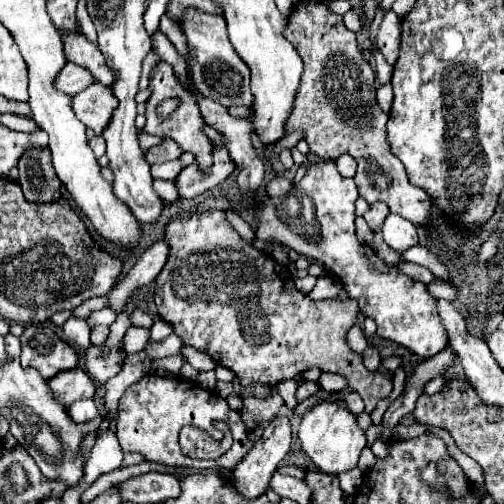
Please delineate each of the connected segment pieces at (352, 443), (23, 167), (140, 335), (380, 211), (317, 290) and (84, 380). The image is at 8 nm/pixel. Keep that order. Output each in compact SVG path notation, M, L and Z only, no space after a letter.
M330 400L316 404L304 414L298 428L298 438L300 438L302 450L310 456L316 468L326 474L340 474L340 472L352 470L358 462L362 448L368 444L364 430L356 422L356 416L342 404L336 404Z
M34 150L18 164L20 186L28 202L46 204L62 198L62 182L50 162L50 150Z
M130 326L128 332L126 332L126 336L124 336L124 350L126 350L126 354L142 352L146 348L148 340L150 340L150 330Z
M374 202L370 206L370 210L364 214L364 220L368 222L368 226L372 230L380 230L384 220L386 220L386 216L388 216L388 206L384 202Z
M325 272L322 275L326 276L318 277L315 287L308 294L312 300L334 298L336 295L338 296L343 288L342 283L338 280L338 277L334 276L332 272Z
M82 368L68 370L66 374L58 374L58 378L52 378L48 382L50 382L50 390L54 390L54 396L62 404L72 404L76 400L94 398L96 394L96 386L92 378Z

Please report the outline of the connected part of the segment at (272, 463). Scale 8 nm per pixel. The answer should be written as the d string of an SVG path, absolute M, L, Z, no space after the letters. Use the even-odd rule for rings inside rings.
M276 416L264 426L260 440L254 444L254 448L242 458L242 462L232 472L232 482L244 498L258 498L268 490L268 482L274 470L280 466L282 458L290 452L290 442L292 442L292 430L290 430L290 420L286 416Z

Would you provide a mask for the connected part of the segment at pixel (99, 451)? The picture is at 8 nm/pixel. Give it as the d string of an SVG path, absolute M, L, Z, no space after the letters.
M110 428L98 432L98 438L90 450L90 458L86 462L86 482L94 482L98 476L120 468L122 456L124 454L120 450L116 434Z

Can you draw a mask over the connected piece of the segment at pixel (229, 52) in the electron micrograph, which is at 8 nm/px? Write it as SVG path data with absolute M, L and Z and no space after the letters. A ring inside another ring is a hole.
M186 8L180 18L180 28L188 40L188 68L196 90L202 92L206 98L214 98L222 102L222 106L246 106L250 108L252 94L250 94L250 74L246 64L234 54L230 40L226 38L226 20L222 14L208 14L198 8Z

